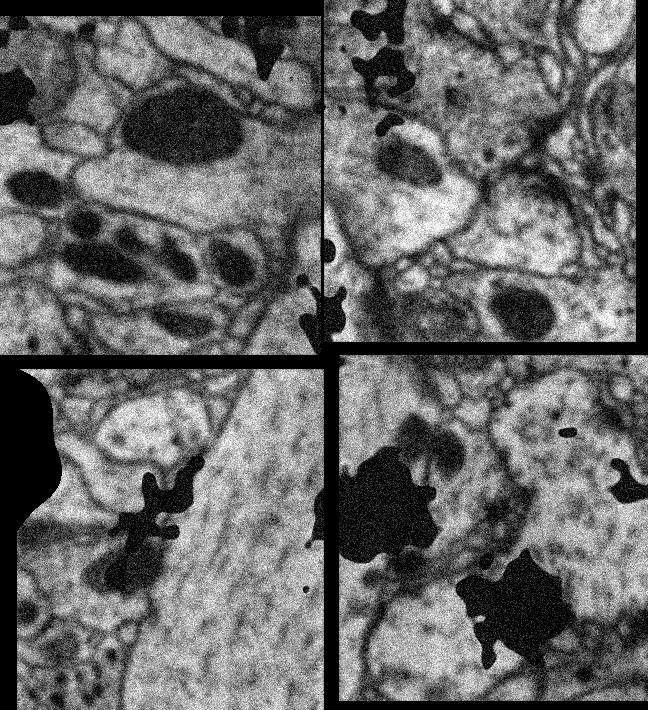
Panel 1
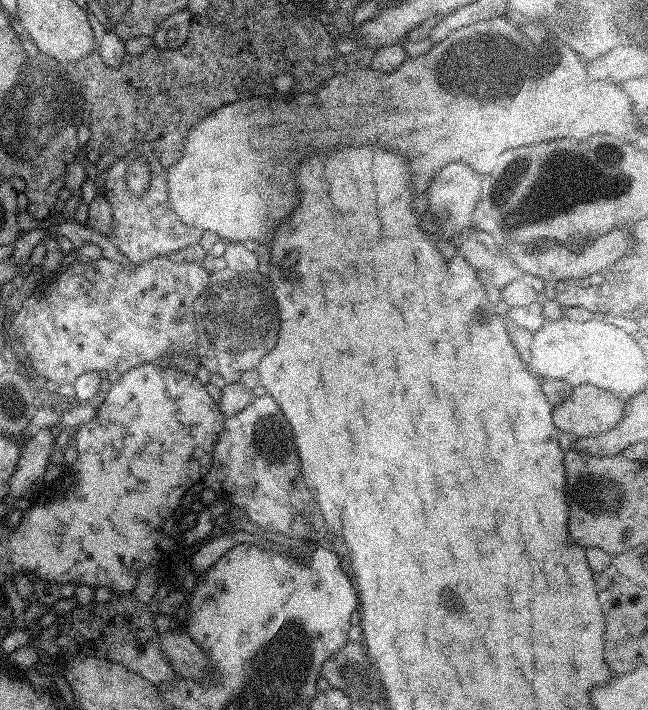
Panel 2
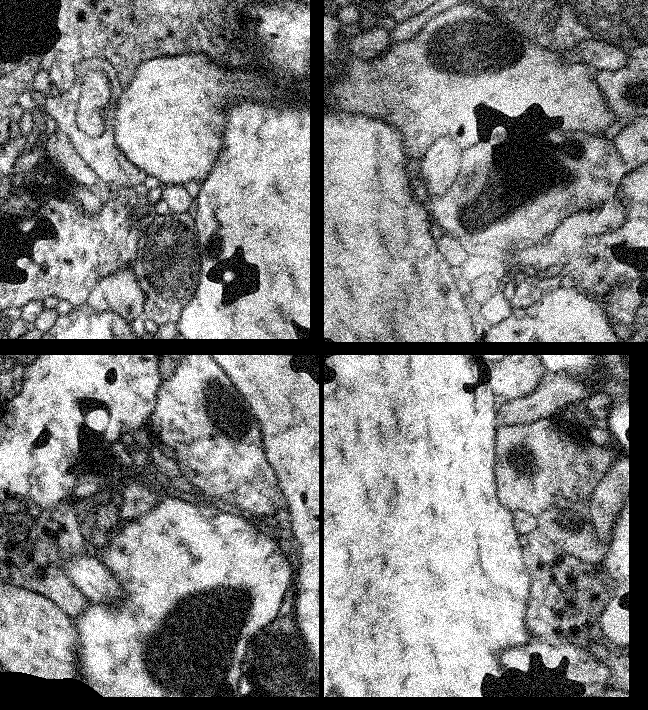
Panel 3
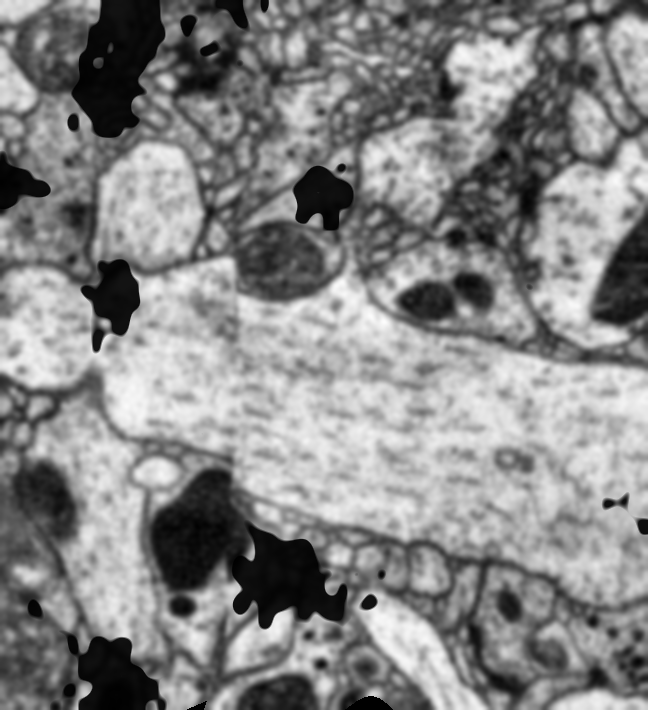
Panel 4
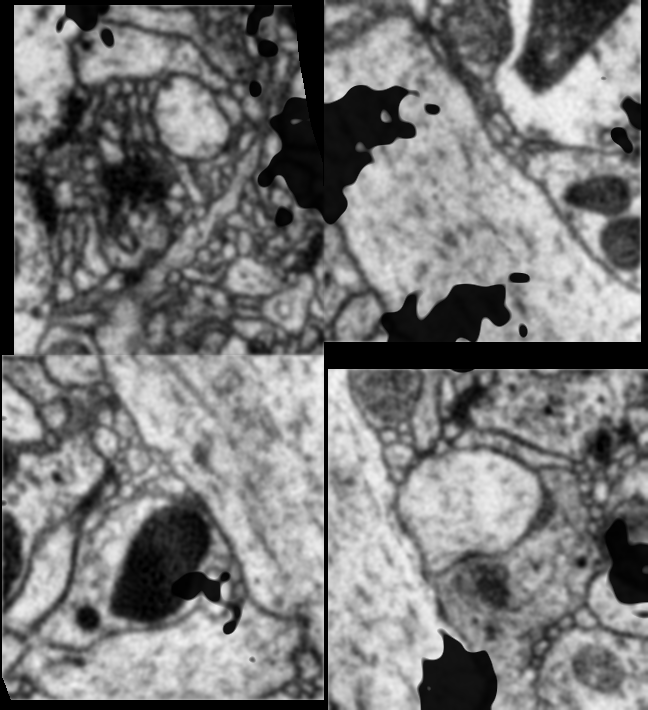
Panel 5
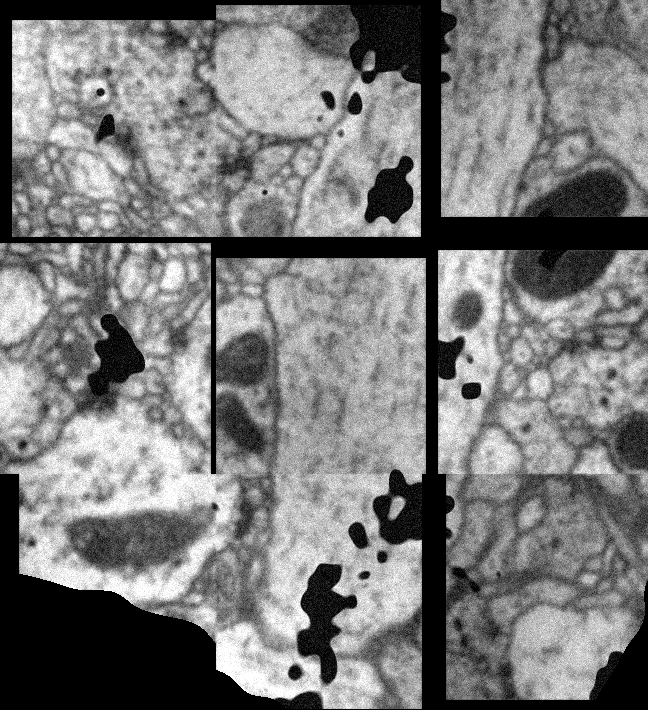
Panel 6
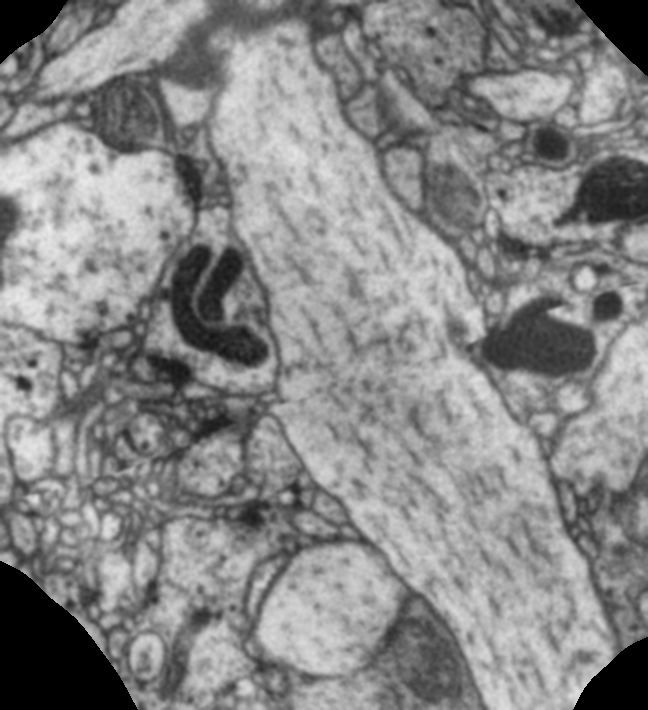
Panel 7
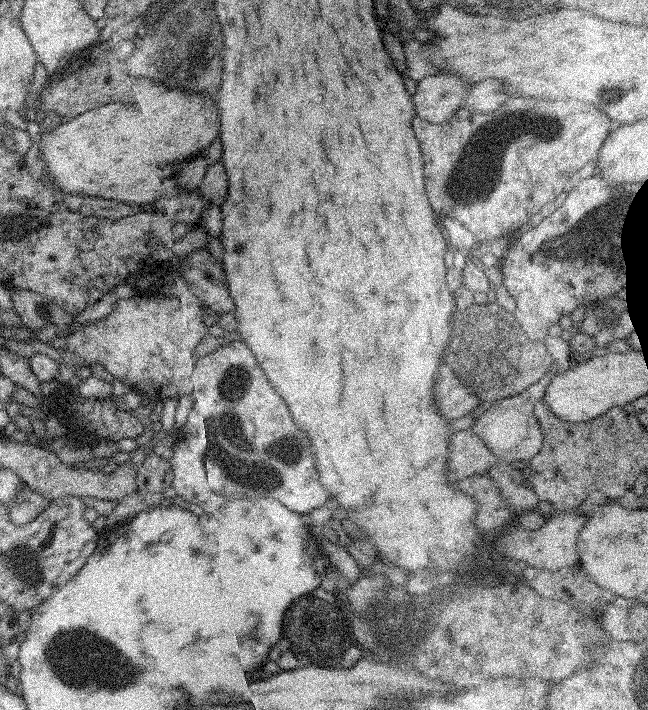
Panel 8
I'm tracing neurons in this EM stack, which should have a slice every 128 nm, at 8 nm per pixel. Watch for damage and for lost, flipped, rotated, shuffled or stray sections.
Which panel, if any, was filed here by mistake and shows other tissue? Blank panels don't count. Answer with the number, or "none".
none

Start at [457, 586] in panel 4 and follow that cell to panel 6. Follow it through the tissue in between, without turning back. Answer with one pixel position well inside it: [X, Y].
[501, 486]

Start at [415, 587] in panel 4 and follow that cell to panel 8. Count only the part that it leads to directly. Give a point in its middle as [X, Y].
[455, 402]

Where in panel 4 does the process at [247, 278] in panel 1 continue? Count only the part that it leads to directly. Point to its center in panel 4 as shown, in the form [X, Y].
[157, 472]

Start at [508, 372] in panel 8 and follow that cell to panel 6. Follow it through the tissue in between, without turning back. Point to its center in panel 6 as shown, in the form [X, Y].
[549, 460]

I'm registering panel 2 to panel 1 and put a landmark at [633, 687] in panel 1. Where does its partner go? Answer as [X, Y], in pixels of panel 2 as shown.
[105, 669]

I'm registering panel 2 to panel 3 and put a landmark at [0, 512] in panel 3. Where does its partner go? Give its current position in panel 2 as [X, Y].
[65, 584]

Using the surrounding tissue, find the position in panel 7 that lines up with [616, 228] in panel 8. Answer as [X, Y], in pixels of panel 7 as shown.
[622, 199]

